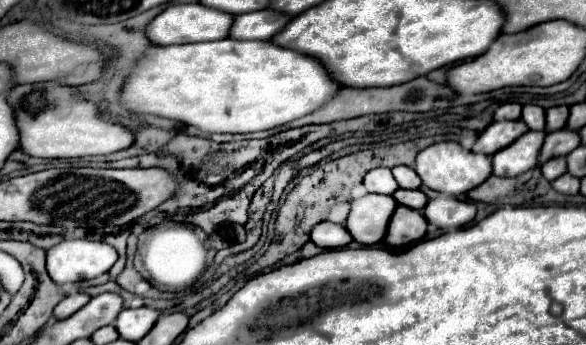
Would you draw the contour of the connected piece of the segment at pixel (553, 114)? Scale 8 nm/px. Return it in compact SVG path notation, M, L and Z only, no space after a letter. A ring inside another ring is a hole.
M552 106L546 110L546 132L556 132L566 126L568 106Z

